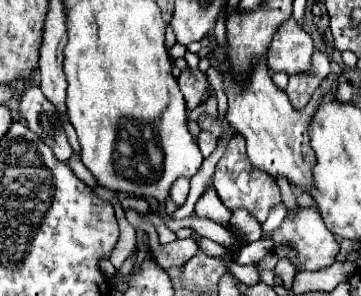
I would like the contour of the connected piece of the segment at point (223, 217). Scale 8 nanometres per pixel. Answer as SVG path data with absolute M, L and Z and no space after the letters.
M210 186L210 188L206 188L204 194L198 198L192 216L196 216L196 218L210 218L210 220L216 220L216 222L222 224L224 228L228 228L228 226L230 226L230 216L232 216L232 212L220 202L216 190Z

